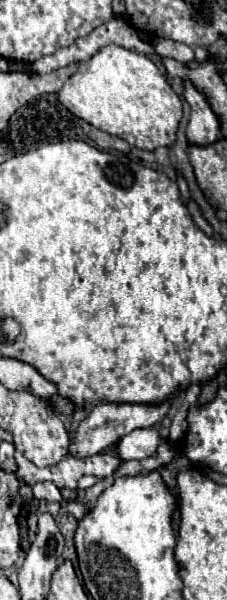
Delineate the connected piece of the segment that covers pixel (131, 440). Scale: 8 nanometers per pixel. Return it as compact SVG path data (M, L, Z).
M156 427L134 429L132 433L124 435L122 441L118 441L116 451L118 455L122 455L122 459L148 459L156 455L160 443L162 443L162 437Z

